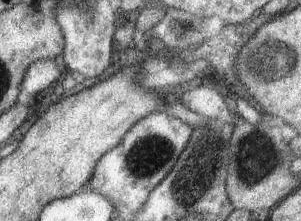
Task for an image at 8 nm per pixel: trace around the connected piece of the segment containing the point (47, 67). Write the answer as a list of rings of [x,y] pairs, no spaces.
[[[37,59],[28,65],[23,78],[21,78],[20,90],[22,94],[31,96],[40,90],[54,85],[62,78],[64,70],[59,61],[51,59]]]

